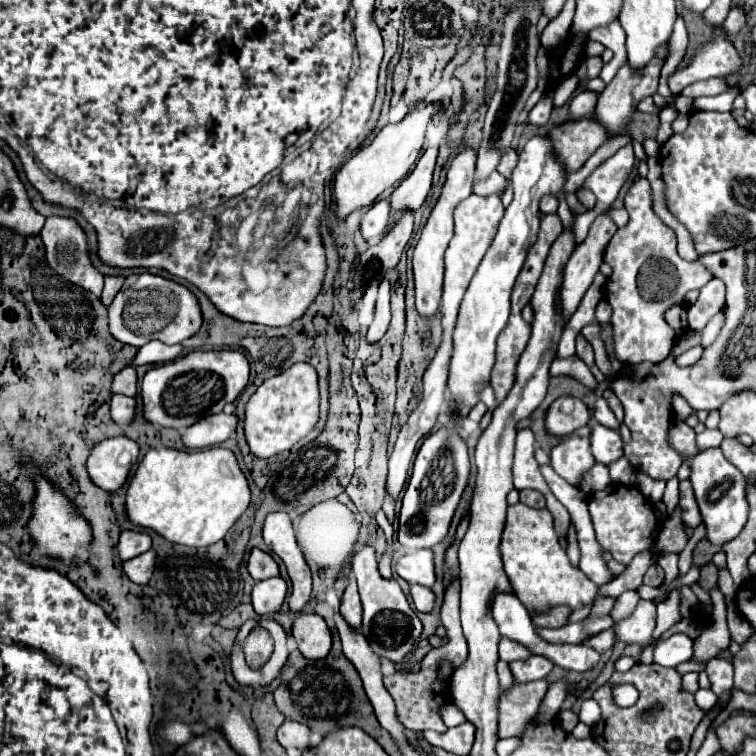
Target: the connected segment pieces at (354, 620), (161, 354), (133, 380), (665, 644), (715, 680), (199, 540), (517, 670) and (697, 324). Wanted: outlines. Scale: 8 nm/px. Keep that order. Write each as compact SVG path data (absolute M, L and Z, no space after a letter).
M353 576L349 578L349 584L347 584L345 592L343 592L339 612L343 614L343 618L347 620L349 626L355 626L355 628L361 626L363 610L361 610L361 600L359 600L359 592L357 592L357 584L355 584Z
M151 340L149 344L141 346L135 360L133 360L133 366L139 366L139 364L161 364L161 362L171 362L175 358L179 358L183 354L183 346L181 344L175 344L175 346L167 346L159 340Z
M125 366L113 380L111 390L115 394L125 394L125 396L135 396L137 394L137 372L133 366Z
M673 634L667 640L661 640L655 648L655 660L659 666L677 666L687 662L693 654L693 640L687 634Z
M713 658L713 660L707 662L705 672L709 674L711 690L713 690L717 696L721 696L721 694L725 694L725 692L731 692L731 688L733 688L733 664L731 664L731 662Z
M151 448L141 460L125 498L129 520L141 528L153 528L163 538L185 546L209 546L219 542L235 520L251 504L249 482L231 450L177 450Z
M531 656L527 660L511 662L509 666L511 666L515 682L523 684L523 682L533 682L533 680L545 678L551 672L553 662L549 658L543 658L543 656Z
M713 278L701 288L697 302L687 308L689 328L703 330L711 316L723 312L723 308L725 308L725 284L719 278Z

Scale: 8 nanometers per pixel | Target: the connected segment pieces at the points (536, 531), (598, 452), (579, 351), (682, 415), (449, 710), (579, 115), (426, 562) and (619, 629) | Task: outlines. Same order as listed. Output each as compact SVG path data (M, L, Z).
M525 504L509 506L499 552L511 588L531 616L545 614L555 606L581 610L593 602L599 590L593 580L589 580L579 568L571 566L567 552L559 546L557 534L553 530L553 516L547 508L537 510Z
M597 424L591 430L589 440L591 440L591 452L599 464L609 466L611 462L617 462L619 458L623 458L623 442L617 430Z
M579 334L576 338L576 354L589 366L591 372L599 383L606 380L606 377L595 363L593 347L583 338L581 334Z
M675 394L672 400L677 420L685 421L692 413L694 413L694 410L680 395Z
M449 704L449 706L445 706L445 710L441 712L441 716L443 716L443 720L445 720L445 724L451 728L451 726L457 726L457 724L463 724L465 722L465 716L463 716L463 712L459 710L459 708L455 708L453 704Z
M581 90L579 94L575 94L569 102L569 116L571 120L583 120L587 116L591 116L595 102L597 102L597 92L593 90Z
M417 550L401 556L395 562L395 572L409 584L431 588L435 584L435 564L431 550Z
M639 600L633 614L627 620L621 620L613 626L617 640L621 640L625 644L645 646L653 636L655 618L657 618L655 602L653 600Z

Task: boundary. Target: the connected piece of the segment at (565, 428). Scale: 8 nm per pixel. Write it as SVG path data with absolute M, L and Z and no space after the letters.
M559 396L545 414L545 432L549 436L563 438L589 424L589 420L591 412L579 398L573 402L573 396Z

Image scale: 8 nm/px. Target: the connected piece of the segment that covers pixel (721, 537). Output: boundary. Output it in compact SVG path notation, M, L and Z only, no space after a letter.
M721 448L703 450L691 456L687 462L691 468L689 480L695 490L695 498L703 516L703 524L707 526L707 538L713 544L725 544L731 538L735 538L747 522L747 514L749 514L747 478L741 474L741 470L735 464L731 464L723 456Z

